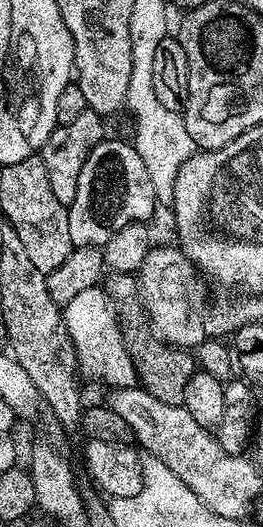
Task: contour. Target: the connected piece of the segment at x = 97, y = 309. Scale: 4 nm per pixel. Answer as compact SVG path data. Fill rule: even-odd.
M104 287L82 290L78 296L71 298L71 302L63 306L63 319L75 346L77 367L84 379L86 376L89 380L106 380L110 389L138 387L135 362L131 362L131 354L127 354L117 311Z

